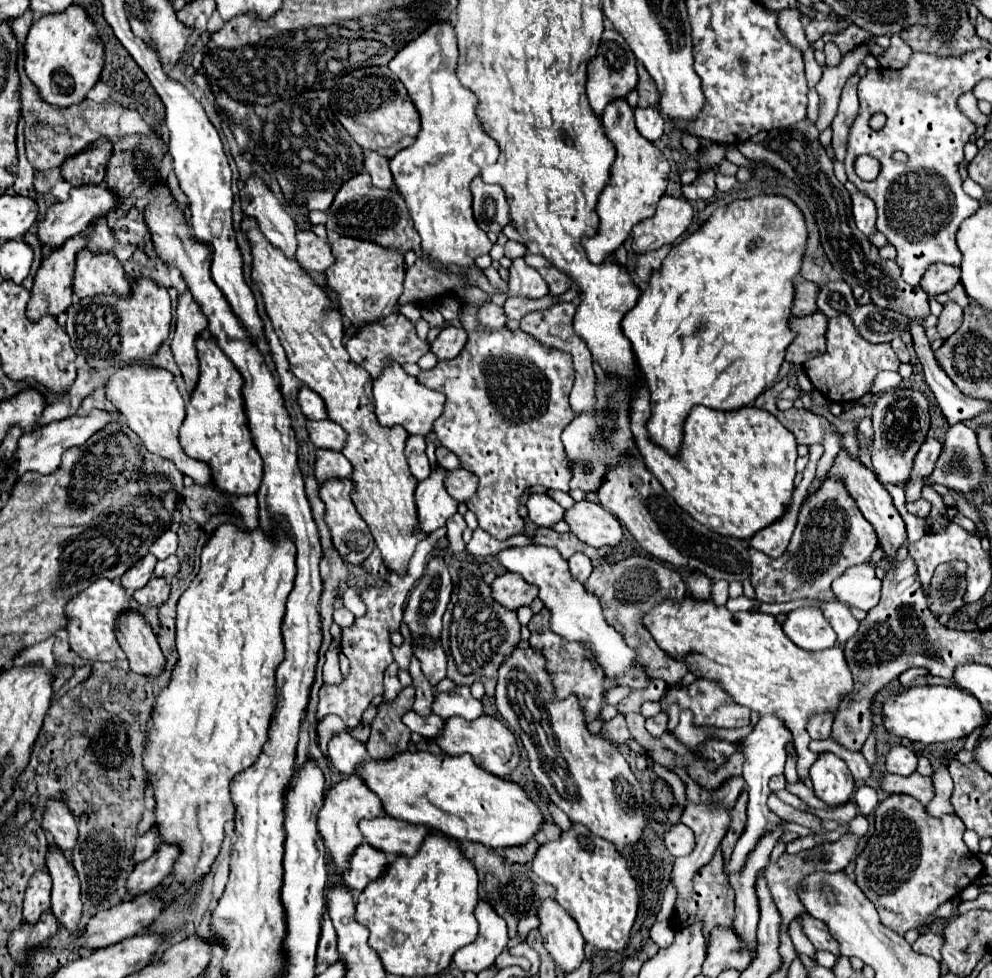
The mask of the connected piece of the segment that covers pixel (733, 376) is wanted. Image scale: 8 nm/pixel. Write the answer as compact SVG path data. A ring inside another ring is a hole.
M760 194L760 196L752 196L748 200L744 200L744 198L734 200L734 202L726 204L726 206L716 208L714 214L694 234L690 234L682 244L678 244L678 246L674 246L670 250L670 254L662 262L662 268L652 274L648 290L642 292L638 304L624 316L622 332L630 340L632 350L636 354L636 360L638 360L638 368L640 368L644 380L650 386L652 416L648 420L648 432L650 432L650 438L658 446L666 448L670 454L678 452L678 446L680 446L680 440L682 440L682 424L684 424L684 420L686 420L686 416L688 416L692 406L704 404L704 406L716 408L716 410L734 410L734 408L748 406L768 386L772 386L772 380L778 376L780 364L784 362L786 348L796 338L796 332L788 326L788 322L792 318L792 304L794 304L794 294L796 294L794 278L800 274L800 266L802 266L806 246L808 246L808 228L806 228L806 220L804 220L802 210L786 196Z

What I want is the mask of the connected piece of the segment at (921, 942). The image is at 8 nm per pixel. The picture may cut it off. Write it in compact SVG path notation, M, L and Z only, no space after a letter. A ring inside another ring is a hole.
M924 932L920 934L920 938L912 944L912 948L918 952L918 954L926 954L926 956L932 956L934 960L942 960L942 950L944 946L944 938L940 934L934 934L934 932Z

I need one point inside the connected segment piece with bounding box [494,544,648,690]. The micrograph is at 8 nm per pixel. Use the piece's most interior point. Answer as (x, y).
(575, 613)

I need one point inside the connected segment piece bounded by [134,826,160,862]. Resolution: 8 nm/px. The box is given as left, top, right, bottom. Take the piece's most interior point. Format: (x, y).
(145, 845)

